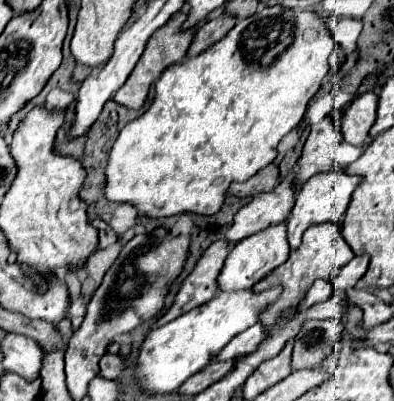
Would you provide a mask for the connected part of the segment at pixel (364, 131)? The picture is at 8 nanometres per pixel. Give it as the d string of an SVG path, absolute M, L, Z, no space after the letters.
M367 91L359 95L341 115L339 115L339 129L341 137L355 145L365 147L369 141L369 127L373 127L373 119L377 119L377 95Z

